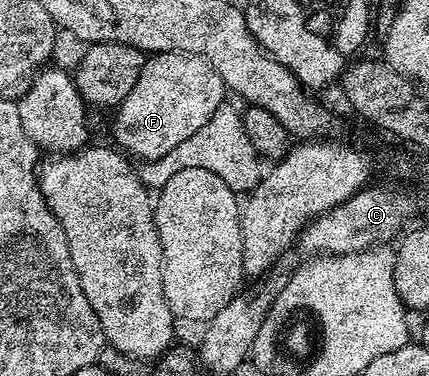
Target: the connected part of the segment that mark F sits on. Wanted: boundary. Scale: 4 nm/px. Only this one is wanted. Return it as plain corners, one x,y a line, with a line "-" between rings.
193,54
151,55
138,76
138,84
130,88
130,96
115,107
116,119
112,122
115,145
133,159
158,160
206,125
217,108
225,105
224,94
222,76
205,58

